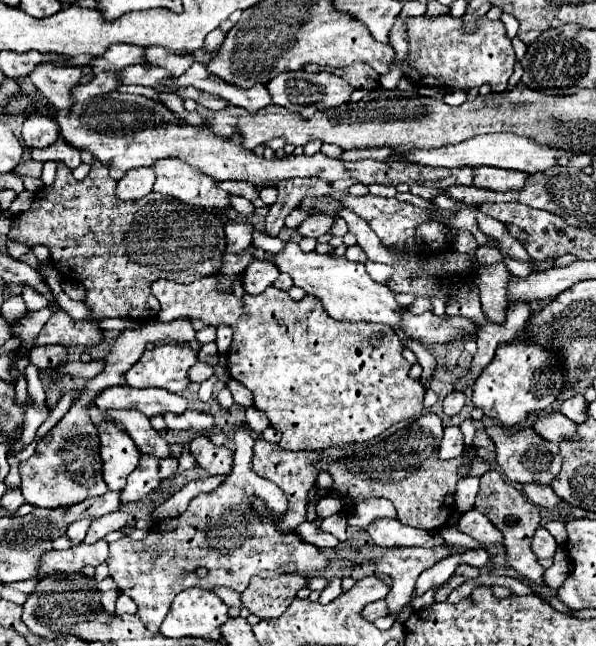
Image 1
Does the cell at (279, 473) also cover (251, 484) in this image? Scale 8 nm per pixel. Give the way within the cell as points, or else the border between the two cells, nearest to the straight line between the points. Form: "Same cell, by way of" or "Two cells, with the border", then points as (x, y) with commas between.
Two cells, with the border (255, 442), (252, 457), (254, 473), (273, 481), (282, 489), (287, 499), (286, 512), (278, 516)

